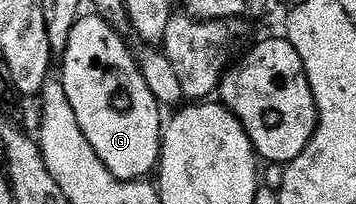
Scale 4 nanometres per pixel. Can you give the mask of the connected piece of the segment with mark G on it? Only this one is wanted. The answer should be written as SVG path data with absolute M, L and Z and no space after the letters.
M99 16L78 17L67 43L67 51L63 54L62 61L65 62L61 65L59 80L67 91L67 99L71 99L71 111L75 111L75 119L79 119L83 135L87 135L87 143L95 147L95 155L103 159L111 175L124 181L139 181L148 178L149 172L152 169L154 172L161 160L163 107L155 99L155 95L151 95L151 87L147 87L141 70L137 68L134 50L125 46L125 40L122 34Z

